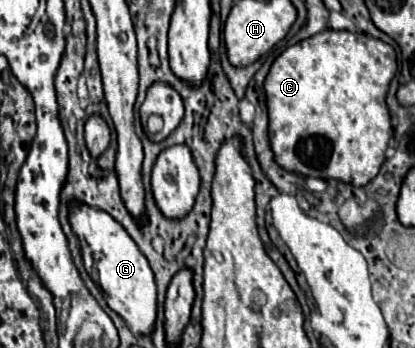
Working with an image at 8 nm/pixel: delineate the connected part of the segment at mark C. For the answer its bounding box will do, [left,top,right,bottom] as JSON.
[264,30,396,186]

